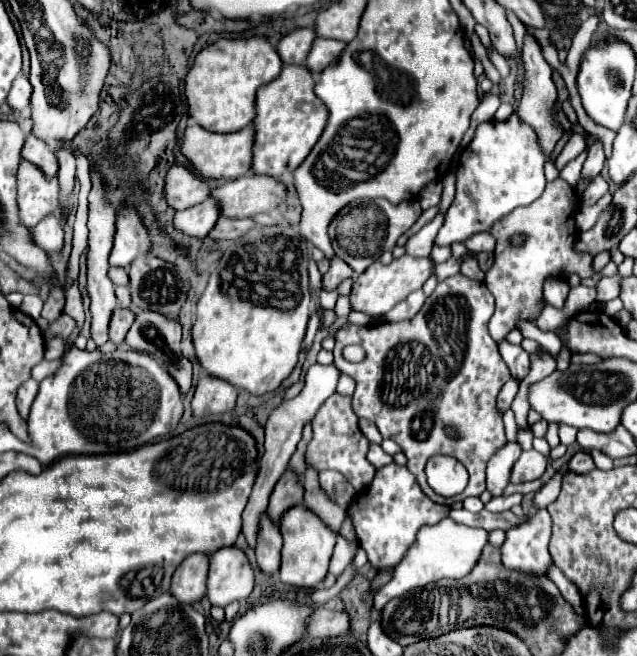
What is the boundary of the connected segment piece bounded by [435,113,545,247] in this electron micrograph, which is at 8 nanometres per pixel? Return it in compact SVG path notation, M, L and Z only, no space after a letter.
M513 113L507 121L487 121L477 127L473 141L459 157L457 193L445 213L445 223L435 237L435 245L451 247L475 233L489 231L495 221L515 207L533 203L545 189L545 157L539 153L535 133Z

